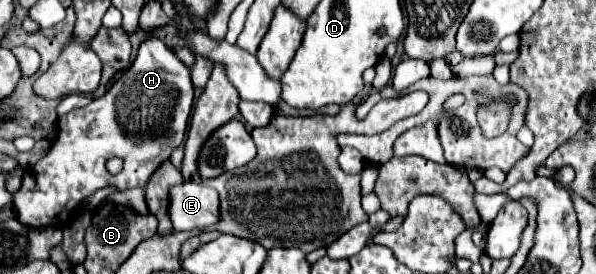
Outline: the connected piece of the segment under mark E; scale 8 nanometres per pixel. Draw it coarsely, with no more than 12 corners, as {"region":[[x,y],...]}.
{"region":[[202,183],[170,189],[176,231],[214,227],[218,191]]}

